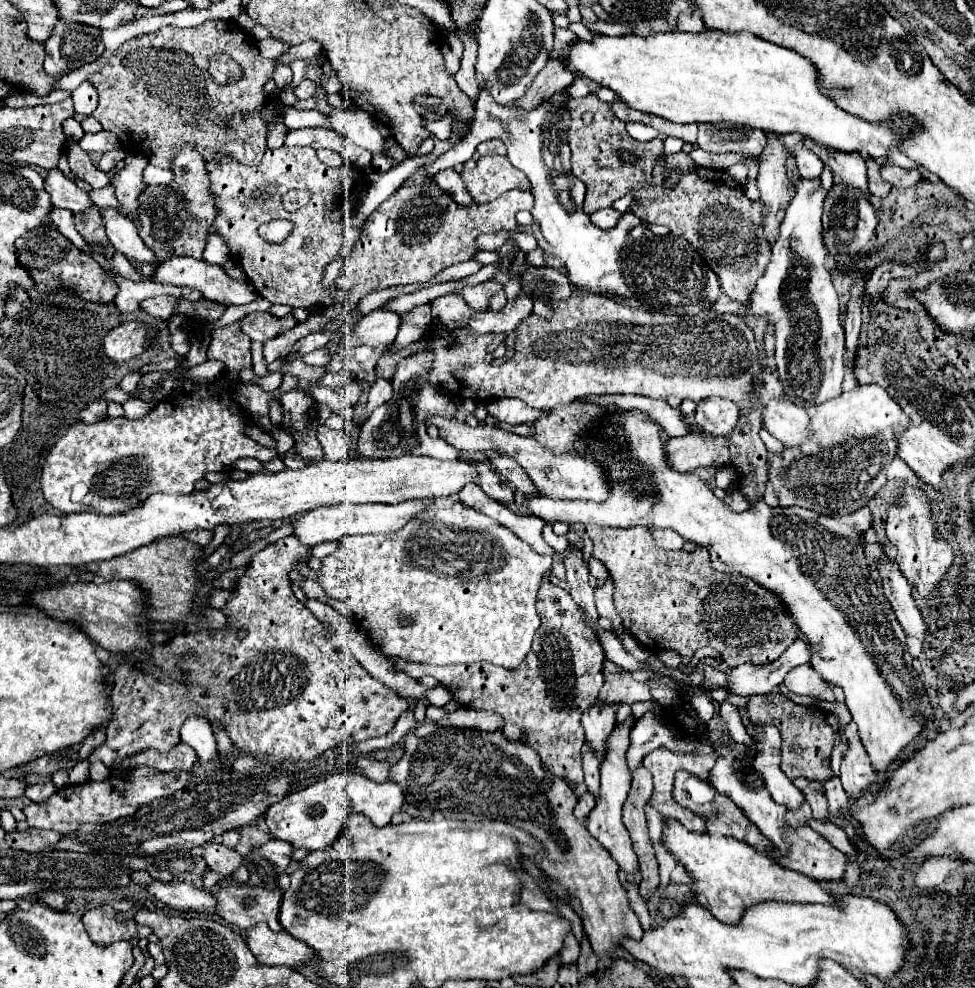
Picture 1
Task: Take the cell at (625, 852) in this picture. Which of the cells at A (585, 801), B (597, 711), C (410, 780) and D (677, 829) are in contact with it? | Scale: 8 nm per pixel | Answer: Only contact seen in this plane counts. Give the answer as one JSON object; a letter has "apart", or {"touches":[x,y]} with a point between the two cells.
{"A":{"touches":[591,809]},"B":{"touches":[607,739]},"C":{"touches":[602,845]},"D":"apart"}

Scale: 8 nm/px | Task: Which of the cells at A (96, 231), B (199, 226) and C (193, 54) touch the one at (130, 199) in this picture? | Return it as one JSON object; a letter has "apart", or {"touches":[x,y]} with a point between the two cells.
{"A":"apart","B":{"touches":[138,201]},"C":{"touches":[142,153]}}

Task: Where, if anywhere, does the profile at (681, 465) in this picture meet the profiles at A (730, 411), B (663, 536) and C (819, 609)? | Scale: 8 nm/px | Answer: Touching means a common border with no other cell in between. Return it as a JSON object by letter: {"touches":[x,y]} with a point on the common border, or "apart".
{"A":{"touches":[712,434]},"B":"apart","C":{"touches":[670,465]}}

